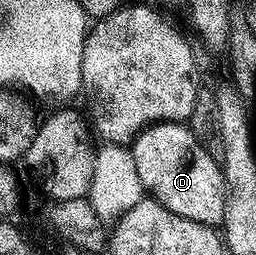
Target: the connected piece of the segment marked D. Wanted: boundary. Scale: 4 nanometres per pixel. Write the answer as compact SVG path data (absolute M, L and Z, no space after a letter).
M158 122L148 125L131 143L135 172L139 172L142 187L158 202L162 202L171 212L179 216L187 216L187 220L195 220L204 226L220 227L225 220L225 177L218 159L212 158L195 140L188 125L180 122Z

